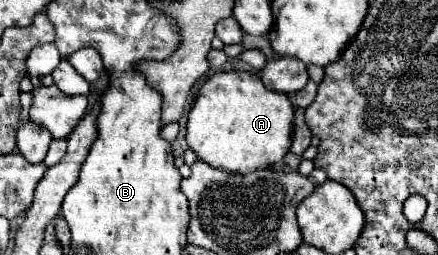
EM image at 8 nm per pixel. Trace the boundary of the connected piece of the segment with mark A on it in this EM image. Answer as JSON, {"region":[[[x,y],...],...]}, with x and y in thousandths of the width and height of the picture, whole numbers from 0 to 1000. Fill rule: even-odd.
{"region":[[[646,220],[605,251],[596,314],[578,282],[505,282],[459,337],[427,478],[427,565],[454,627],[537,682],[568,682],[646,627],[669,525],[669,408],[651,369],[687,353],[705,290],[683,227]]]}

